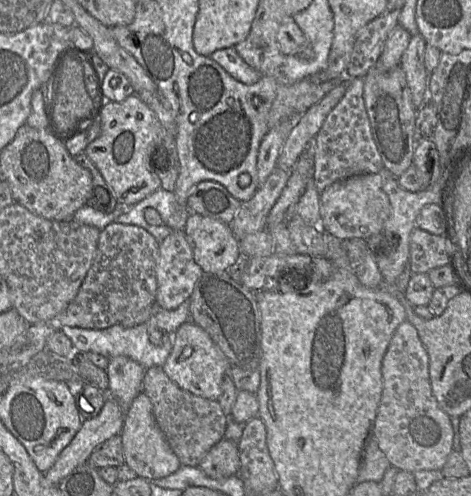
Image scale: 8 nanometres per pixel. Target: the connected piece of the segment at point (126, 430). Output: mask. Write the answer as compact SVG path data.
M141 392L133 400L121 431L125 462L139 477L147 480L164 478L176 472L181 463L158 427L150 398Z

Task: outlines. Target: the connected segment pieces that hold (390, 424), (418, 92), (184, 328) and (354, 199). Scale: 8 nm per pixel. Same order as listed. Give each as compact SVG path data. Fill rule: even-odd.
M404 321L394 332L382 360L381 372L383 389L372 438L397 470L441 471L452 452L454 431L451 417L440 408L432 393L429 356L410 322Z
M420 33L412 35L400 60L400 66L406 74L411 91L412 103L417 111L427 98L428 71L424 66L426 43L425 38Z
M189 320L183 323L173 334L173 347L162 369L181 389L202 398L218 400L222 393L223 379L226 375L230 375L231 366L226 356L213 342L210 335L192 320Z
M368 173L338 180L320 193L319 226L339 239L363 238L377 234L391 214L388 195L382 189L380 173Z

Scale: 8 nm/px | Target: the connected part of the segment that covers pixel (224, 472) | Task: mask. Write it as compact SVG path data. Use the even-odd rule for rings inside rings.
M222 438L203 457L198 467L210 478L223 479L239 475L238 443Z

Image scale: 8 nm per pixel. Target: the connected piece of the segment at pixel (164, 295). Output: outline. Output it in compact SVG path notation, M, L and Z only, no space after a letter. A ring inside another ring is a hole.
M173 230L171 234L158 245L156 260L156 305L158 308L174 310L184 301L188 300L196 282L202 274L203 270L194 260L193 251L184 230Z

